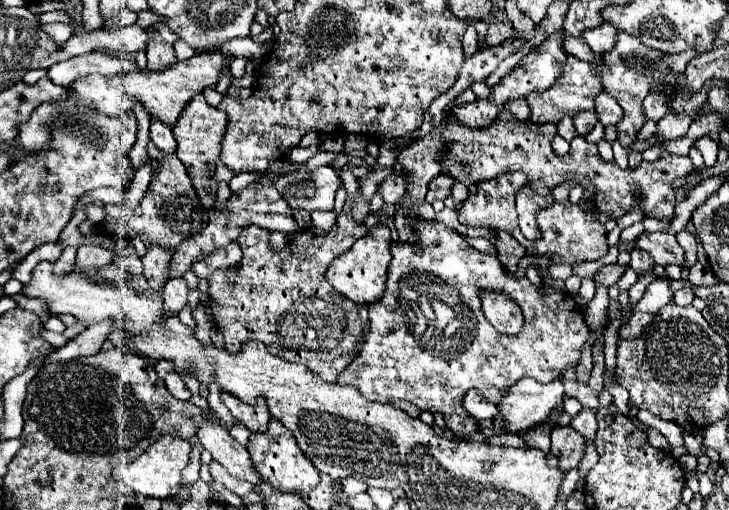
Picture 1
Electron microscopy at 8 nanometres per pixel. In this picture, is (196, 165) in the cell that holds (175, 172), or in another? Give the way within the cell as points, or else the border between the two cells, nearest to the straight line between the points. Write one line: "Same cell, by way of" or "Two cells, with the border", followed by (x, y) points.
Two cells, with the border (175, 154), (185, 166), (200, 202), (208, 210)

